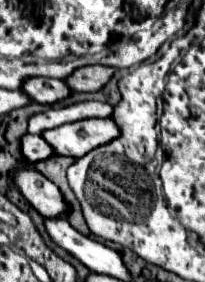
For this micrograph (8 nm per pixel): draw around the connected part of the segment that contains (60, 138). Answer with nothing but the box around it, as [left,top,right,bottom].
[42,118,120,158]

